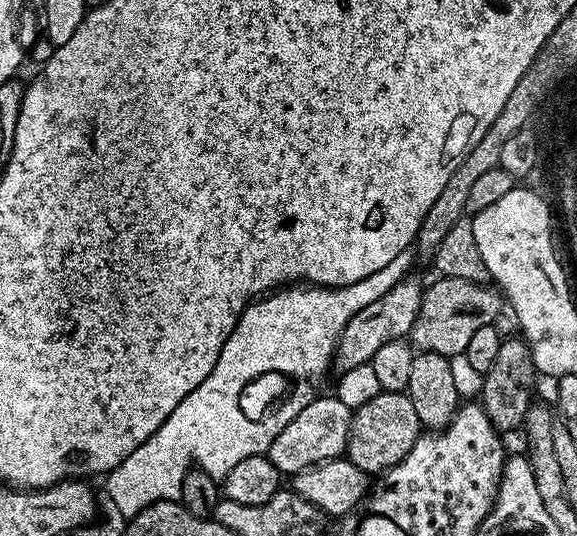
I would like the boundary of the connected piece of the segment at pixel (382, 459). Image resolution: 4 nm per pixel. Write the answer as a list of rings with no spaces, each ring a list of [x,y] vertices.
[[[380,391],[371,401],[353,409],[344,456],[364,473],[381,474],[401,462],[404,454],[412,450],[419,435],[420,425],[412,398],[405,392]]]

